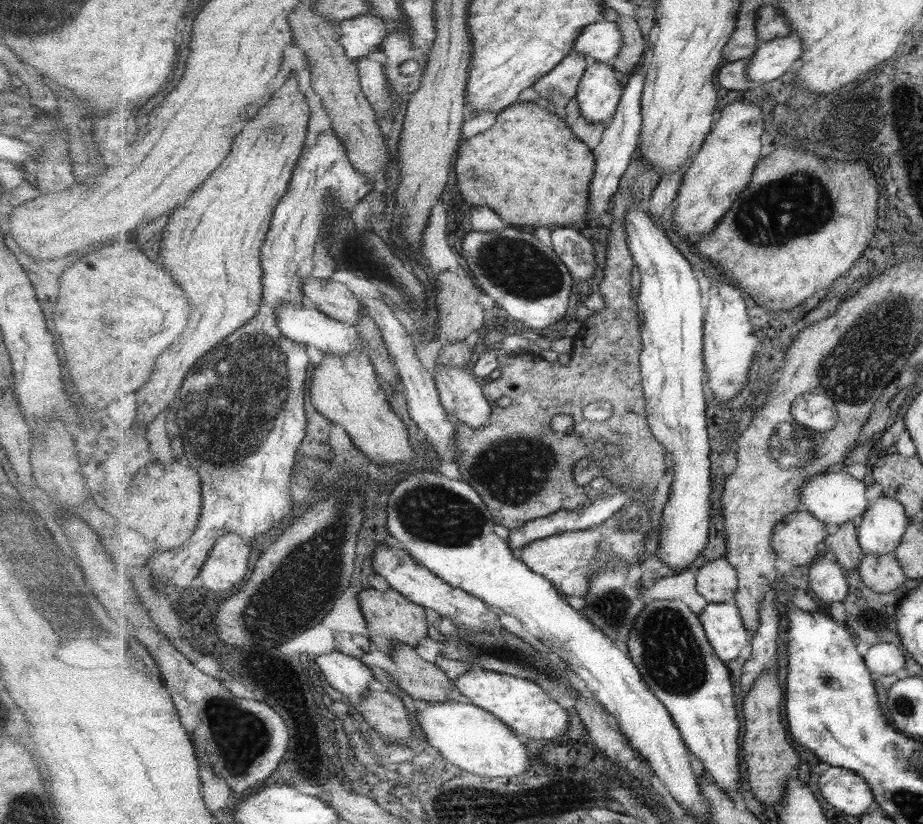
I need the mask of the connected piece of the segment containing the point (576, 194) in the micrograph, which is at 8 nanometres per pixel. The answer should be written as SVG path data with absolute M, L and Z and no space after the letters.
M518 102L498 113L497 126L471 140L464 140L459 158L454 163L459 174L459 188L469 204L493 208L505 222L515 227L535 229L545 226L552 232L557 226L585 222L591 212L591 180L595 176L595 155L585 142L581 142L571 127L552 108L543 108L535 102Z

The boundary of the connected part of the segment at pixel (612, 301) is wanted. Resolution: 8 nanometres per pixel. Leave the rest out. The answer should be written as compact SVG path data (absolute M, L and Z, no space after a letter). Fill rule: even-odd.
M635 154L629 169L625 171L621 184L613 196L611 208L612 224L610 234L607 238L606 263L604 276L599 283L599 292L607 302L605 310L595 310L593 314L583 322L581 329L573 337L573 346L570 352L568 364L561 365L558 362L545 360L540 355L529 354L505 354L501 343L503 343L503 328L497 326L489 336L485 336L484 350L499 349L499 368L502 373L498 379L483 382L484 396L489 400L492 414L489 423L480 430L474 430L471 426L459 422L454 418L456 424L455 442L457 442L456 463L458 464L461 479L469 482L490 508L496 524L501 524L509 530L519 529L539 517L551 516L560 510L580 510L583 500L561 500L561 498L581 498L585 492L585 486L577 485L573 468L582 458L590 457L591 461L602 462L603 476L607 480L614 480L615 484L627 487L625 491L636 491L646 496L651 496L656 484L663 478L667 470L667 451L665 445L659 443L653 435L650 422L647 422L646 392L643 387L642 365L640 357L644 349L642 342L642 322L639 320L638 300L634 300L633 284L631 284L631 272L635 270L635 258L629 248L629 236L625 228L627 211L633 207L635 199L649 204L654 190L663 178L663 171L653 167L649 161L645 161L643 155ZM509 397L512 399L507 408L499 406L499 398ZM568 415L573 418L573 433L564 433L565 438L539 444L529 440L539 440L539 434L545 430L553 432L552 423L556 417Z

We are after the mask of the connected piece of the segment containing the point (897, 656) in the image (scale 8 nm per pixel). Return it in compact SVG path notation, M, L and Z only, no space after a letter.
M877 644L864 654L866 665L872 673L893 678L893 674L903 672L905 668L905 652L893 644Z

